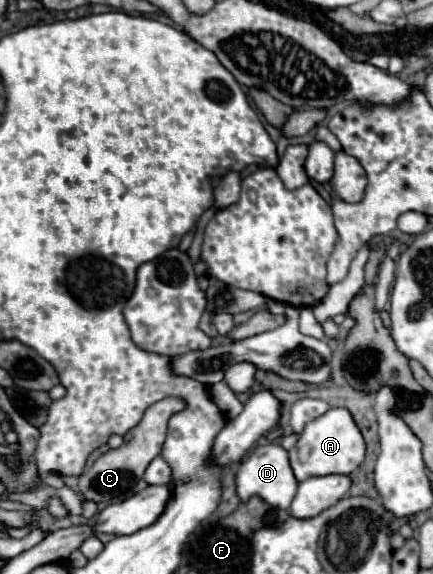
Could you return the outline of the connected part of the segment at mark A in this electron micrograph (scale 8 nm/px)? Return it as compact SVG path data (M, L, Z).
M330 408L324 416L306 424L304 432L300 434L300 440L288 454L294 476L298 482L302 482L310 476L352 474L364 462L366 444L352 414L346 408Z

